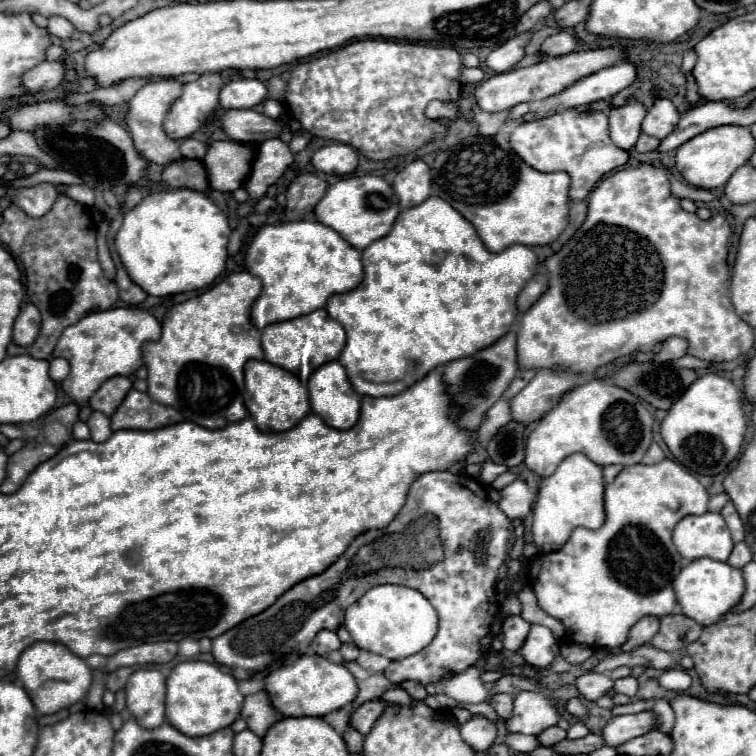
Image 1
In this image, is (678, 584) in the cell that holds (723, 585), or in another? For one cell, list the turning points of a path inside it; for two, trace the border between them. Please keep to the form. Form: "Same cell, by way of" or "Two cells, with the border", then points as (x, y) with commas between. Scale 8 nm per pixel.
Same cell, by way of (720, 586)

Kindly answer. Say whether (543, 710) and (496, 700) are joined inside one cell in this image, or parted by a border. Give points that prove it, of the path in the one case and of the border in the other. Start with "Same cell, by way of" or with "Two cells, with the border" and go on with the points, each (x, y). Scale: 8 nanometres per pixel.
Two cells, with the border (505, 721), (508, 718), (511, 718), (514, 696)

